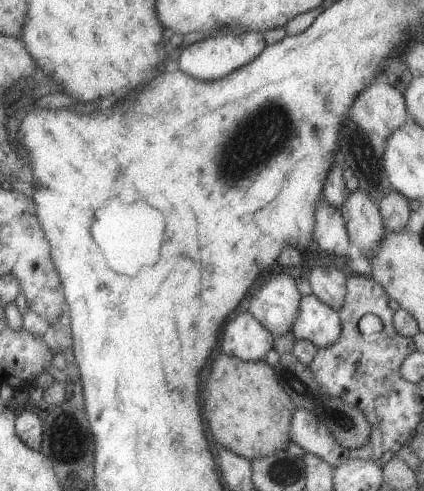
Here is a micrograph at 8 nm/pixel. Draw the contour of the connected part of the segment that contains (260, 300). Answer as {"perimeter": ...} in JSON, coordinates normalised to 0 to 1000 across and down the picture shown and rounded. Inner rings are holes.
{"perimeter":[[[632,558],[627,574],[592,597],[583,633],[644,686],[653,686],[686,676],[708,609],[693,568],[675,558]]]}

